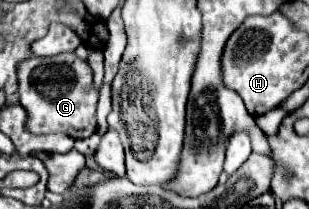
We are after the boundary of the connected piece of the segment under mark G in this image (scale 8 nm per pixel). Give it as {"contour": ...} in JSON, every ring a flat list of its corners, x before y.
{"contour":[[75,53,57,57,29,57,17,67,19,103,27,111,25,127,33,135,65,133,73,139,87,139,95,133,95,107,99,93,93,89,93,73,87,61]]}

